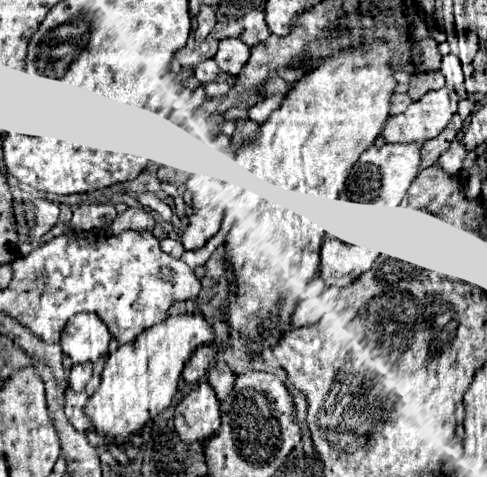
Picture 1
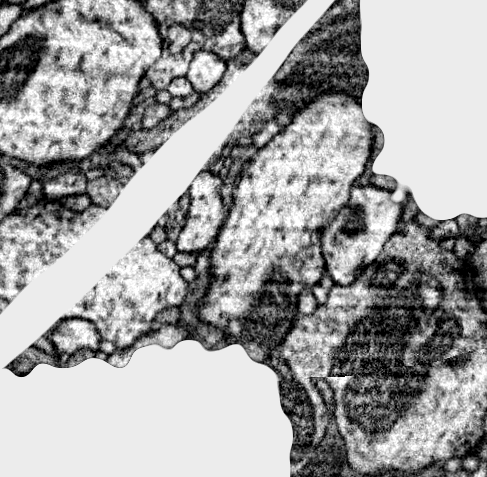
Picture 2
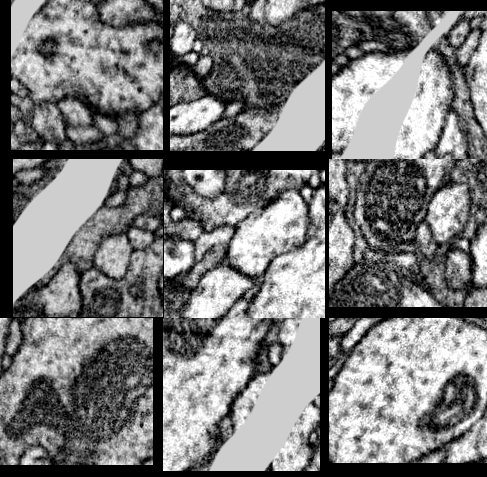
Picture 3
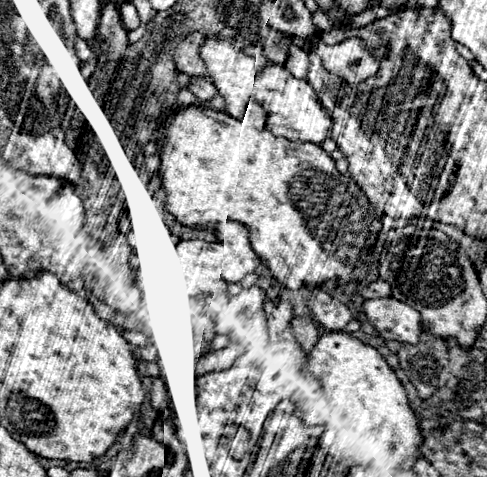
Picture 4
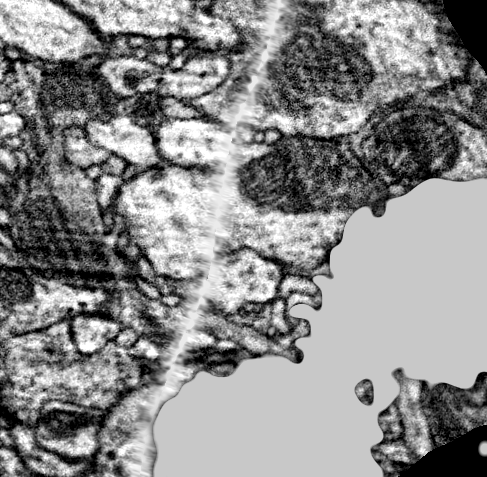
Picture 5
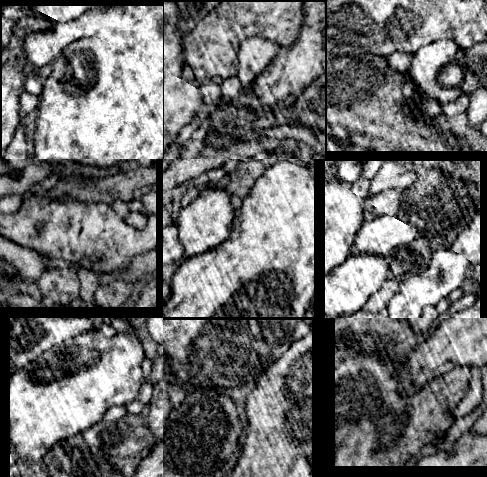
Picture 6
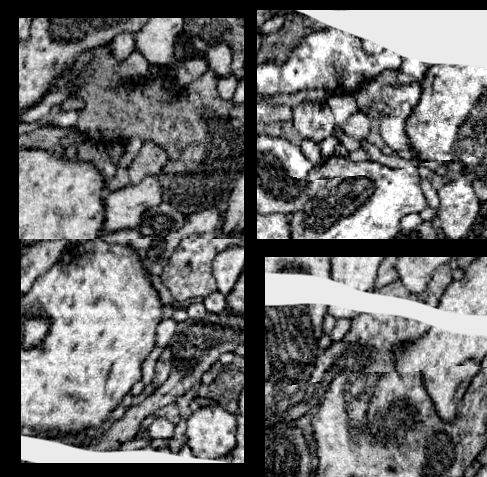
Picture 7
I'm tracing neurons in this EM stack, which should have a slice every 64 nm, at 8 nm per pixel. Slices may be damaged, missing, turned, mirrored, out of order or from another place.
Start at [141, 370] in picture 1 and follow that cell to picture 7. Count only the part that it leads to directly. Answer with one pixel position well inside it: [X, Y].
[343, 228]

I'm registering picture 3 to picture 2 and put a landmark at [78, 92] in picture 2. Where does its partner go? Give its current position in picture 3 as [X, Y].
[389, 382]

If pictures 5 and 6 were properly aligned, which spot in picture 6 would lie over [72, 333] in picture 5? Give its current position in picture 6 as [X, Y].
[271, 46]

